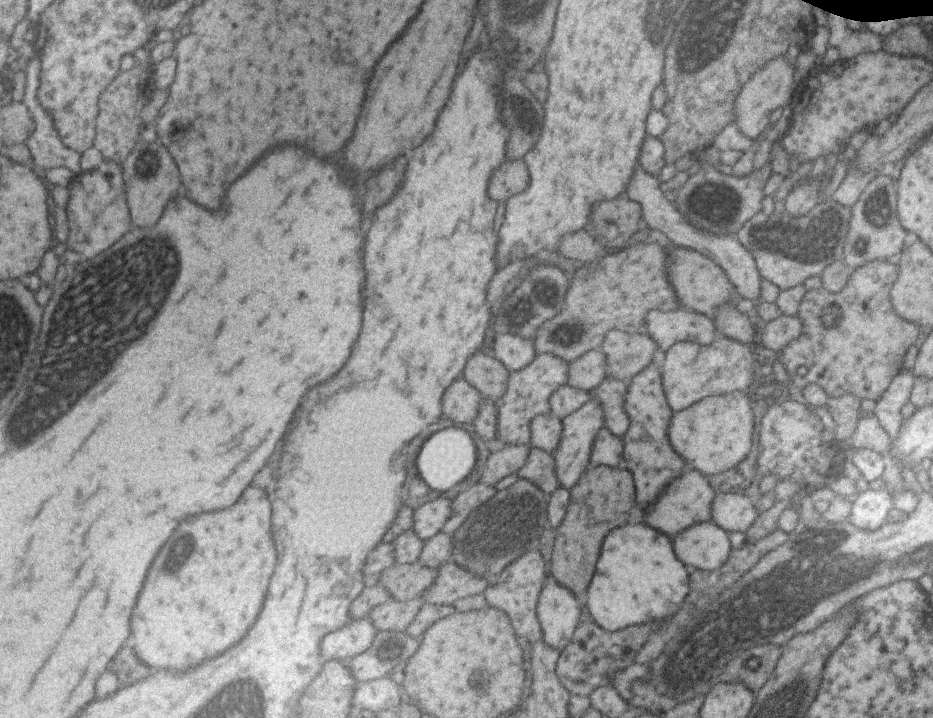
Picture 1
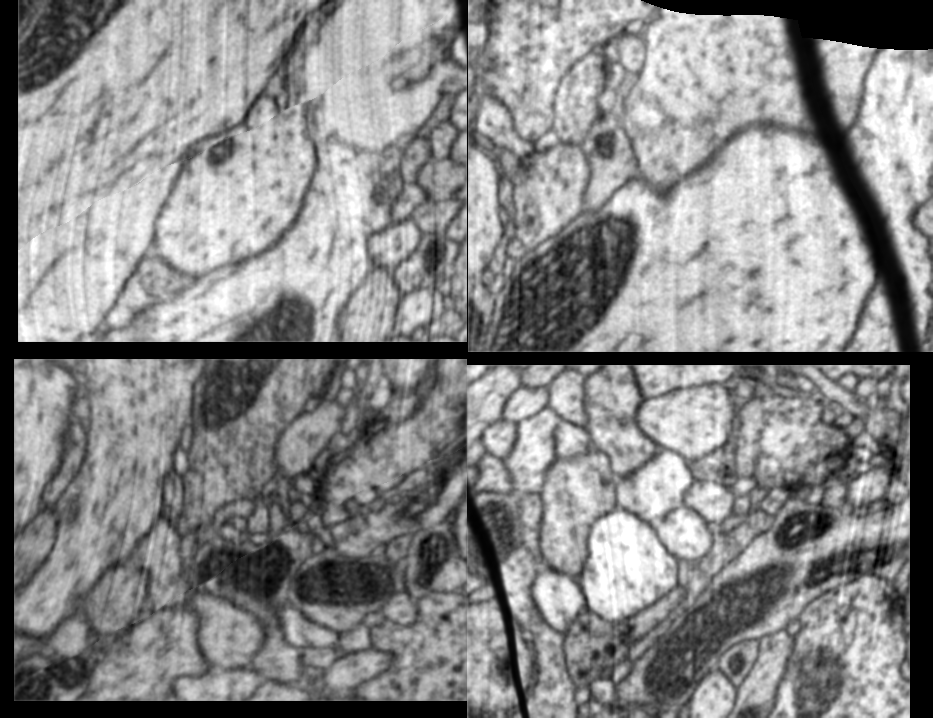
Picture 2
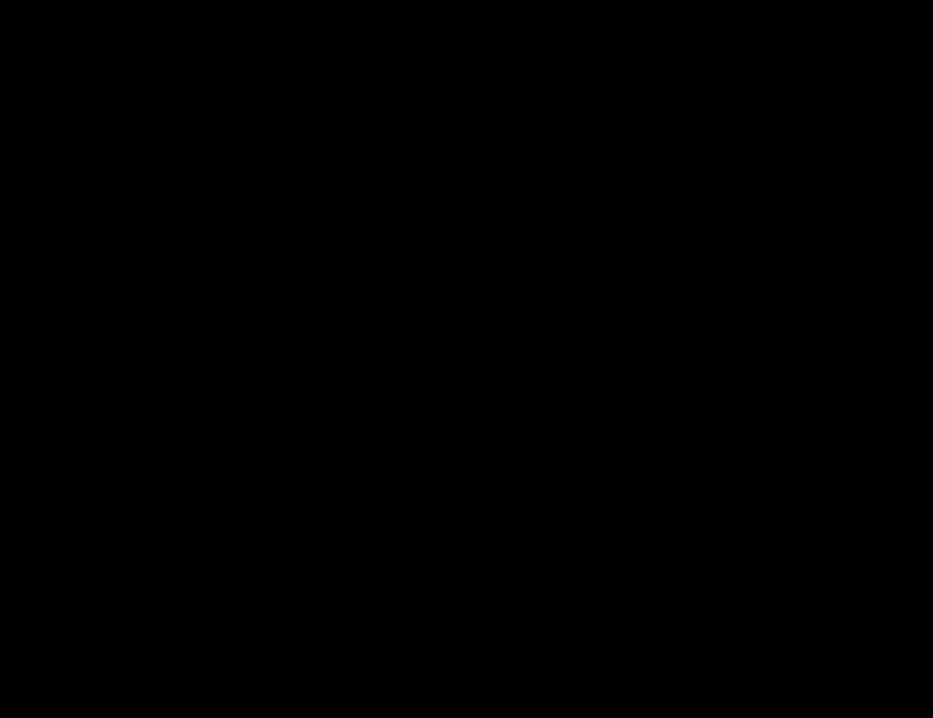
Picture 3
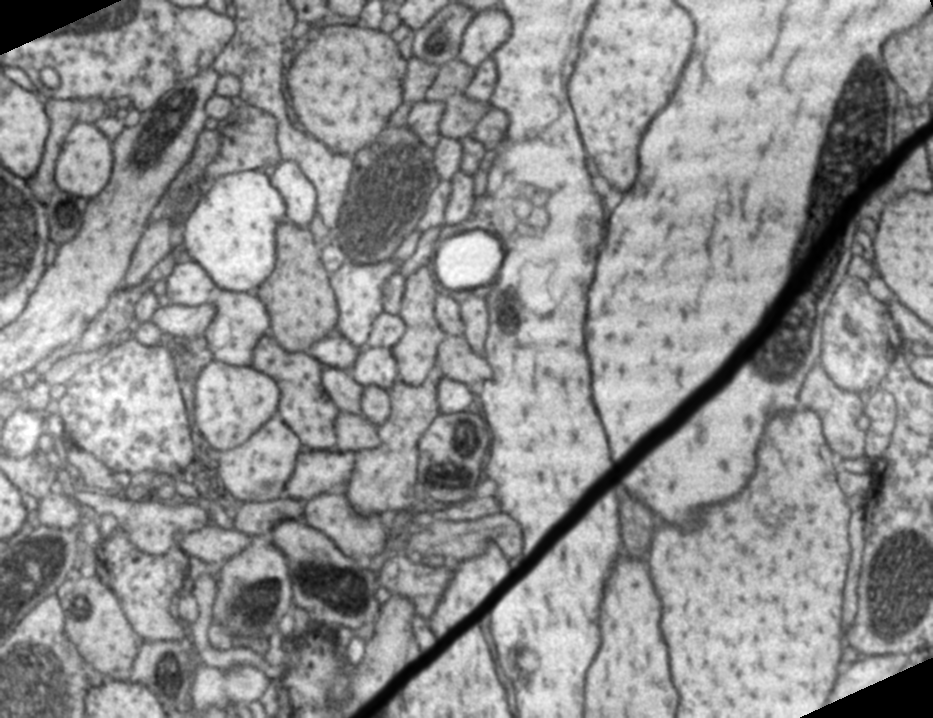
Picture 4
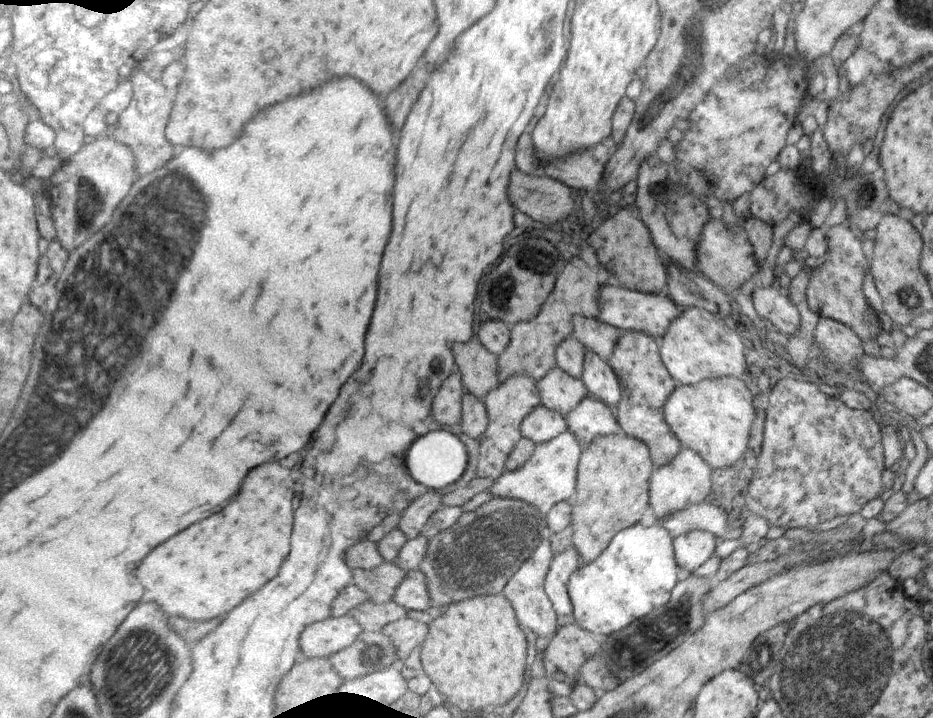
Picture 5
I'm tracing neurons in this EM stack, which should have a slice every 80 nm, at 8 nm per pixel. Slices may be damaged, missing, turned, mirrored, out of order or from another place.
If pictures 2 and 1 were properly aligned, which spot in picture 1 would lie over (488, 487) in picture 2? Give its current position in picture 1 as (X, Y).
(522, 476)

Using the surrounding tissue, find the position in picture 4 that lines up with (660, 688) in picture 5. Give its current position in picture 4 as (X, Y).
(152, 153)

